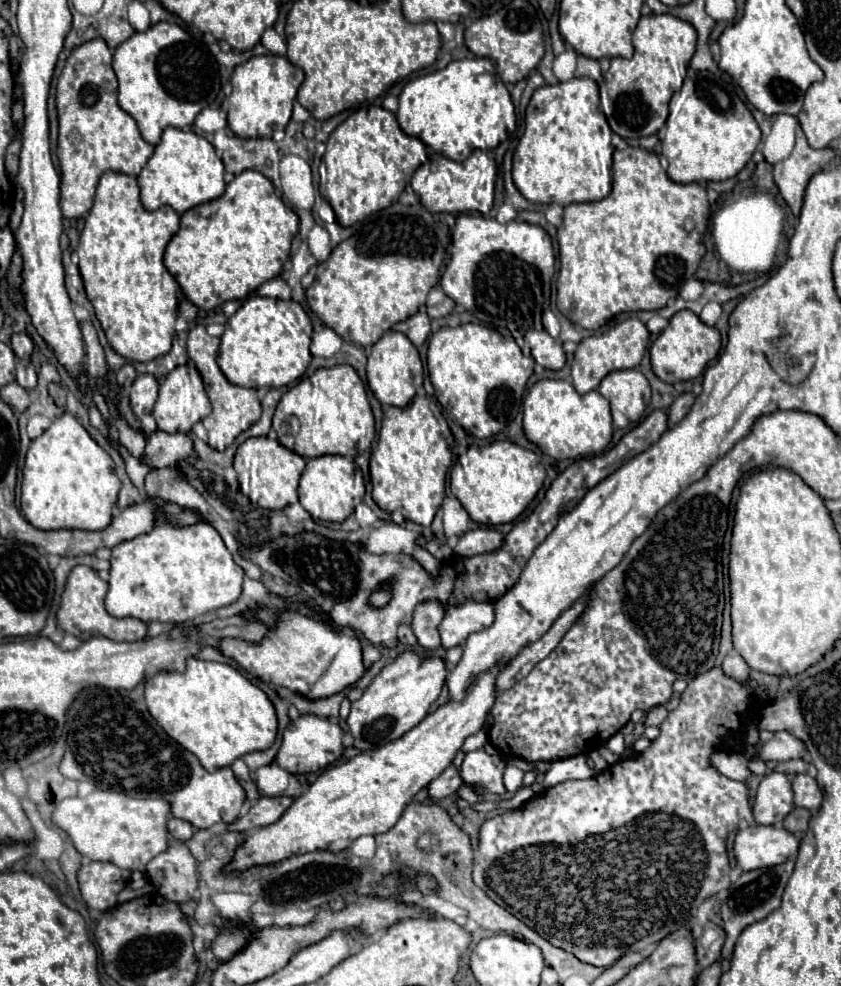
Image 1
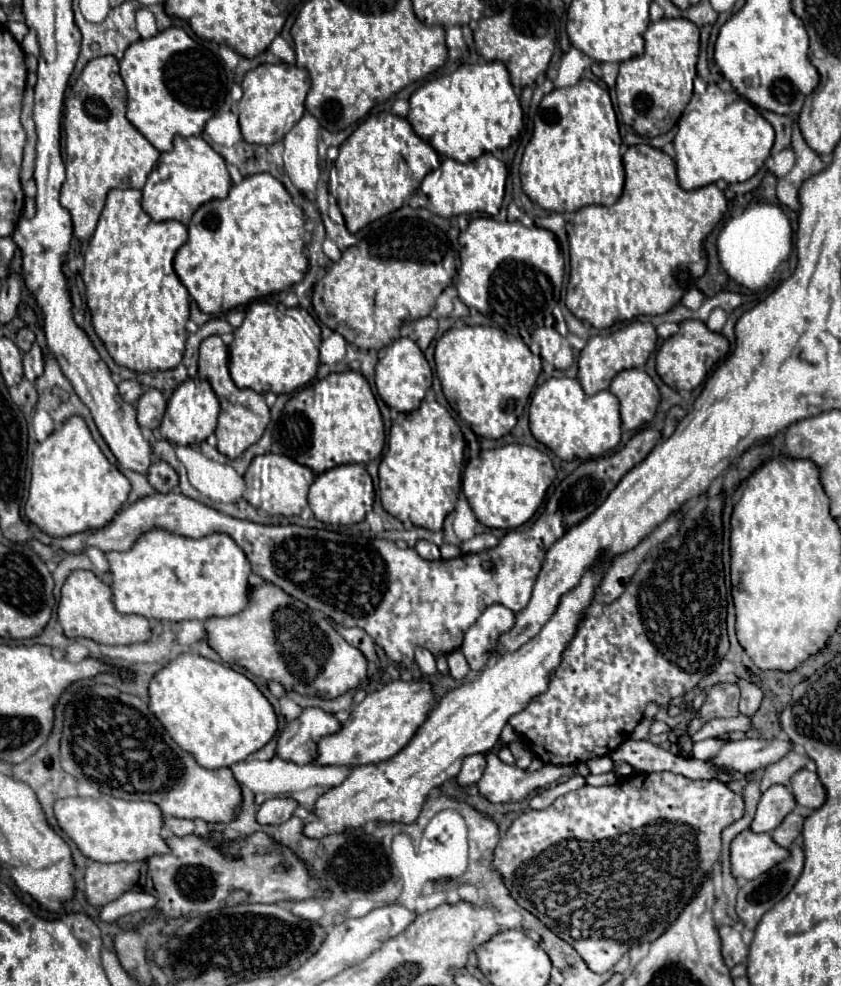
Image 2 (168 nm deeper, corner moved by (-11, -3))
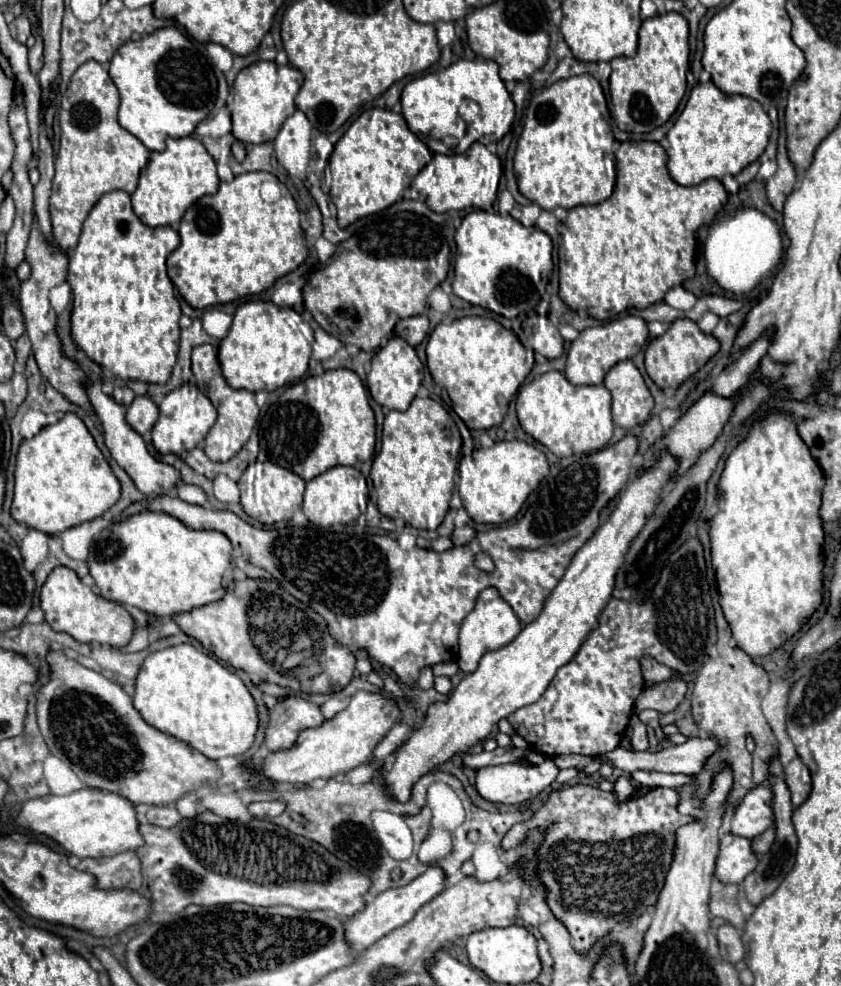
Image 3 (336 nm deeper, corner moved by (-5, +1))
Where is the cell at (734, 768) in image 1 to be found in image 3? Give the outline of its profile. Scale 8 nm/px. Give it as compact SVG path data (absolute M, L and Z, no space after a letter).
M633 711L631 713L631 721L629 725L633 727L633 733L631 733L631 745L635 751L647 751L649 743L647 743L647 733L645 733L645 725L639 721L637 713Z

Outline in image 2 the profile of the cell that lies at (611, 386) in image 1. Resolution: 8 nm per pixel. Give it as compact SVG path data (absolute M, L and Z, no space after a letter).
M627 369L621 371L613 381L611 381L611 389L609 389L621 403L621 421L625 429L639 429L643 423L649 423L659 407L661 401L661 393L657 389L657 385L653 383L653 379L645 373L645 369Z

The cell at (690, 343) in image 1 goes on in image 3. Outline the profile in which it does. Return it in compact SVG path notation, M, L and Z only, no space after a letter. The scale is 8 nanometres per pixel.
M677 319L671 323L665 335L651 339L651 343L647 345L645 371L659 389L665 389L665 387L677 389L685 379L695 375L717 351L719 351L719 343L713 335L701 333L697 323L691 319Z

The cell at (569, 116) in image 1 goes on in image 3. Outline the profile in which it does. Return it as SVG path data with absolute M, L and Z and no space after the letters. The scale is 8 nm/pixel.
M591 75L561 79L551 87L543 89L539 95L535 95L527 105L523 131L519 135L515 151L515 175L519 191L547 211L553 211L555 207L573 209L577 205L595 205L605 201L613 193L617 179L613 155L615 137L611 133L609 121L611 115L607 109L603 89L599 81Z

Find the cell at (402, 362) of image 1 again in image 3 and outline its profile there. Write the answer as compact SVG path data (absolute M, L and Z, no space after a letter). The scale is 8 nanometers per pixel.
M391 337L387 345L383 345L371 359L371 371L367 375L367 389L379 405L405 411L409 403L413 401L413 397L417 395L421 379L423 379L423 365L415 349L409 343L405 343L401 337Z

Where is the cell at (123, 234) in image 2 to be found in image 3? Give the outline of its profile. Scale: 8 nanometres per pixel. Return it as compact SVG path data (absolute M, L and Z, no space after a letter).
M125 191L105 193L87 215L79 243L69 257L67 283L73 293L71 337L77 347L97 365L107 367L117 379L145 381L163 385L171 377L171 369L179 351L179 317L181 307L175 297L171 279L167 277L165 259L179 245L179 233L171 227L147 227L131 209Z

